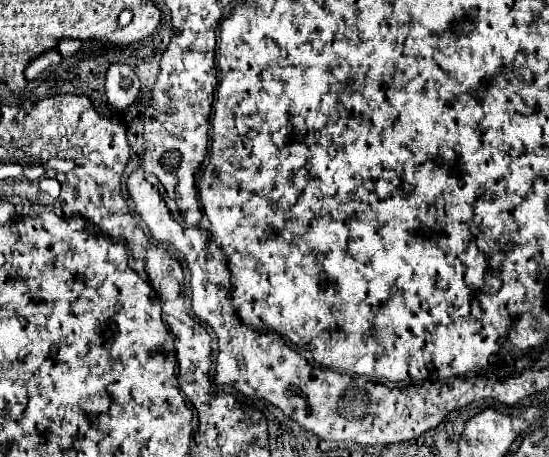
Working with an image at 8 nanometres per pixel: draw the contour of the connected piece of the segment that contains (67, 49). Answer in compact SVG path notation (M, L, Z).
M63 39L57 45L57 50L62 57L70 57L83 47L83 42L76 39Z

